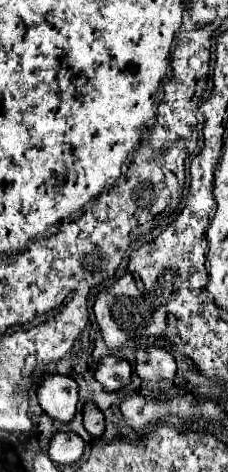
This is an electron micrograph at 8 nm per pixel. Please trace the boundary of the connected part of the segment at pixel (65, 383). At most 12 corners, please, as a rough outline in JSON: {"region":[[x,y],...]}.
{"region":[[70,376],[40,382],[42,410],[68,424],[76,414],[78,384]]}

